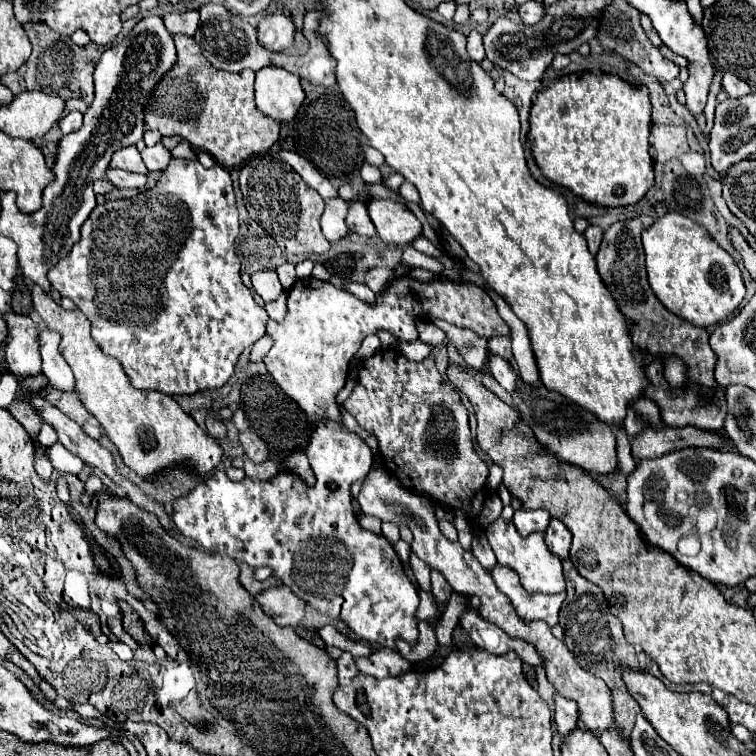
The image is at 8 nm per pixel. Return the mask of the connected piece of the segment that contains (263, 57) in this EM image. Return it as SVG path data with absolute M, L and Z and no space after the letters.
M213 2L201 4L199 14L201 14L201 22L199 22L199 30L195 32L195 40L201 46L203 56L213 66L227 72L241 72L245 68L251 68L257 72L271 64L271 54L257 42L257 30L247 20L229 12L225 6L219 6Z

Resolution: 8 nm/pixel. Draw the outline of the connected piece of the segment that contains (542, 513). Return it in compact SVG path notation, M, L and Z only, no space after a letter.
M519 508L513 516L513 522L515 522L521 536L529 536L531 532L547 530L549 520L551 520L551 516L547 514L547 510L523 510L523 508Z

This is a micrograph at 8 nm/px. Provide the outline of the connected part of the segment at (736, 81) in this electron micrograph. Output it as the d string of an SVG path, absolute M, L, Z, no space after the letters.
M725 72L725 76L723 76L723 90L731 98L743 98L743 96L749 94L749 86L741 78L731 74L731 72Z

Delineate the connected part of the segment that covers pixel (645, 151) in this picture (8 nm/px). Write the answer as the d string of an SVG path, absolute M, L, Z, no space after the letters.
M567 74L539 90L529 124L529 144L541 172L583 200L601 206L629 206L653 186L647 86L631 86L613 74Z

